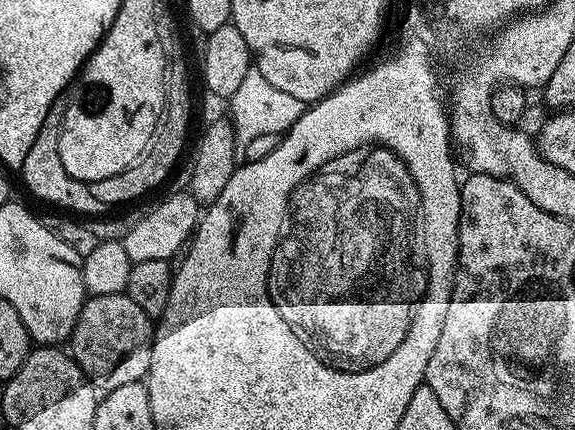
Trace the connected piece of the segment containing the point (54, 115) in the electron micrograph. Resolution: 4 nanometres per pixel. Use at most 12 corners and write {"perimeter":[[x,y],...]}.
{"perimeter":[[69,97],[52,103],[18,169],[29,194],[80,218],[104,212],[66,174],[58,138]]}

